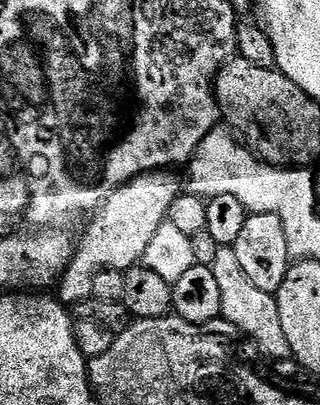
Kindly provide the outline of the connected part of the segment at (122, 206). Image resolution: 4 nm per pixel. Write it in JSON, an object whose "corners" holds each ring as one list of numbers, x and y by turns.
{"corners":[[168,170,144,172,126,182,118,190,114,190,104,203,91,213,88,229,84,237,79,237,74,248,72,261,68,269,58,281,58,299,61,304,71,306,84,304,92,300,94,290,94,274,98,268,113,268,119,272,139,265,146,254,146,246,150,246,150,238,168,219,168,211,174,198,181,195,182,184,172,177]]}

